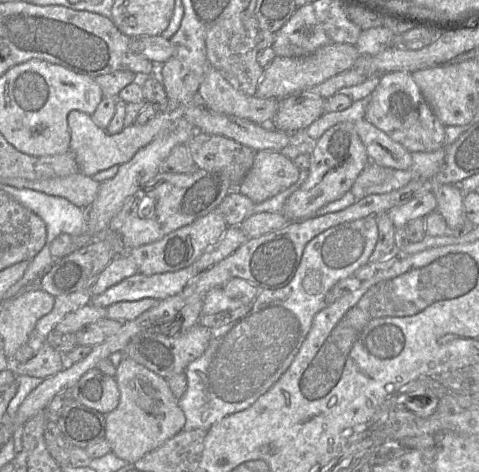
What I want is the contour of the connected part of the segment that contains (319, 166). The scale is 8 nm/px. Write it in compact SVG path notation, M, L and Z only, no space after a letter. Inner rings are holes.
M341 122L329 128L312 146L309 176L286 200L281 213L289 222L316 216L317 211L349 192L369 162L354 122Z

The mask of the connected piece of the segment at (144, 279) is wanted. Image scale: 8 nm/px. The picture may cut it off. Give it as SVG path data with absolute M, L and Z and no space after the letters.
M193 265L178 271L154 275L137 273L109 287L98 296L94 296L91 303L107 308L122 301L137 301L144 298L163 300L180 293L199 273Z

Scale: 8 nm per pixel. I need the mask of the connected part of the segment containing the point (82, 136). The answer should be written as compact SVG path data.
M181 109L180 111L159 112L153 120L145 125L133 124L125 126L118 134L110 135L105 129L99 128L93 122L91 115L72 110L67 117L71 138L70 151L74 155L79 171L86 176L92 177L100 171L131 160L138 150L162 135L180 116L182 116Z

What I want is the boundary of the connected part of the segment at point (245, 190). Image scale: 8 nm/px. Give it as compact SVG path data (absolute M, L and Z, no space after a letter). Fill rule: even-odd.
M257 151L251 169L237 191L254 204L259 204L293 185L298 180L299 173L293 160L280 151Z

